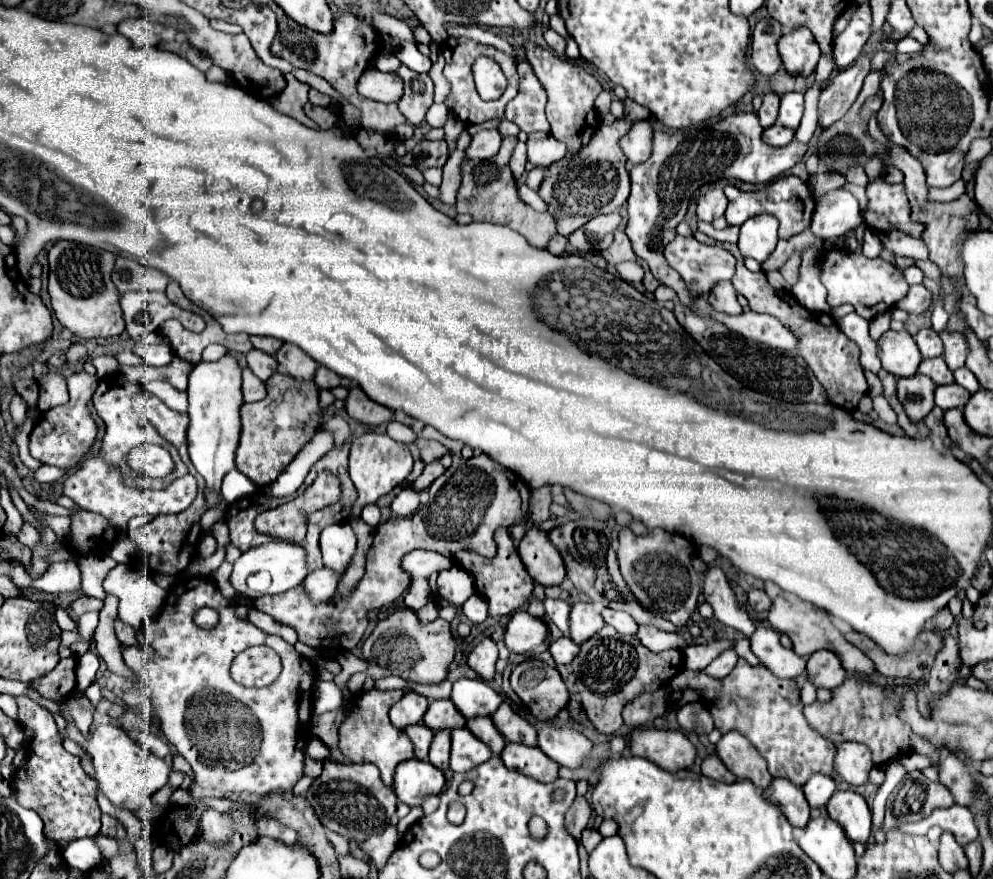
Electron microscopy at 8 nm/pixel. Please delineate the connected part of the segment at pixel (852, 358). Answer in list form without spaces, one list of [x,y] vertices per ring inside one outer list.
[[[721,244],[721,246],[725,246],[737,258],[737,272],[731,282],[735,290],[749,300],[749,308],[753,312],[765,312],[781,320],[781,324],[795,334],[799,354],[803,356],[807,366],[813,370],[821,386],[825,388],[829,400],[835,406],[841,406],[843,410],[855,410],[859,400],[867,394],[867,382],[863,376],[863,368],[859,364],[859,346],[839,330],[833,316],[823,312],[809,312],[807,308],[801,308],[801,304],[793,300],[791,292],[773,290],[765,278],[765,272],[747,270],[737,244]]]

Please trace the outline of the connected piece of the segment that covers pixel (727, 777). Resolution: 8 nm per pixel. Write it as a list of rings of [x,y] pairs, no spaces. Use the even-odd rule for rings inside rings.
[[[709,754],[709,756],[701,762],[701,772],[703,772],[707,778],[713,778],[713,780],[719,780],[719,782],[725,782],[725,784],[731,784],[731,782],[737,780],[737,778],[725,768],[725,764],[719,760],[717,754]]]

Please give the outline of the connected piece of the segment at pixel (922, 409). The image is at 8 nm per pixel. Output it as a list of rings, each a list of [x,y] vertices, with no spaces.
[[[919,372],[911,378],[899,378],[897,380],[899,402],[903,404],[905,412],[909,414],[909,418],[913,422],[923,420],[931,412],[931,408],[935,406],[933,404],[933,392],[935,392],[933,380],[929,380],[927,376],[923,376]]]

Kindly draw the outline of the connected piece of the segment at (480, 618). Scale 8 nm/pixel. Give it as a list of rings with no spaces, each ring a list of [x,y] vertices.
[[[473,594],[465,604],[463,604],[463,614],[467,616],[469,622],[473,624],[481,624],[485,622],[485,618],[489,616],[489,606],[485,604],[485,598],[481,598],[481,594]]]

